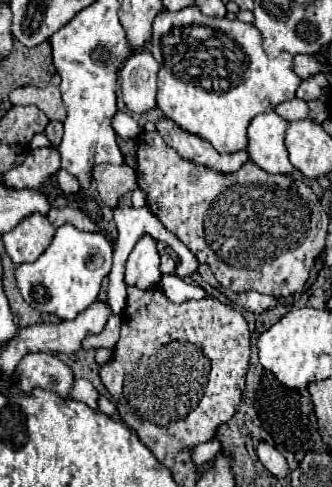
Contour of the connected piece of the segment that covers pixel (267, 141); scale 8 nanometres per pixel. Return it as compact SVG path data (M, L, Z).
M276 112L258 114L248 126L248 154L250 160L270 174L290 174L294 166L288 160L288 150L284 144L284 134L288 120Z

